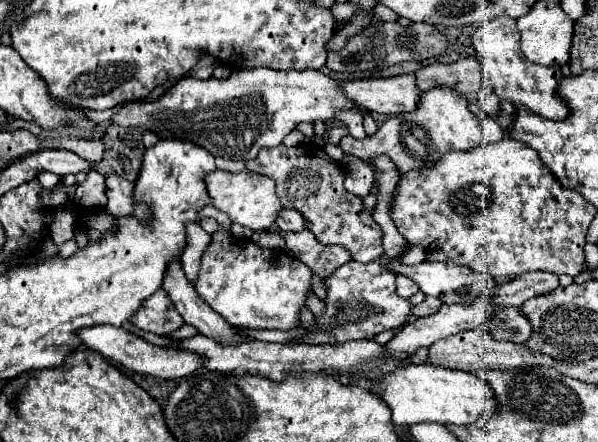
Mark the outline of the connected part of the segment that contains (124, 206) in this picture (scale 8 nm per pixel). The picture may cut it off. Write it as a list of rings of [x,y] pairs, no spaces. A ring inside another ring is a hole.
[[[115,172],[105,174],[105,194],[107,194],[107,210],[115,216],[135,216],[137,220],[149,218],[149,208],[135,206],[131,200],[133,182],[117,176]]]

